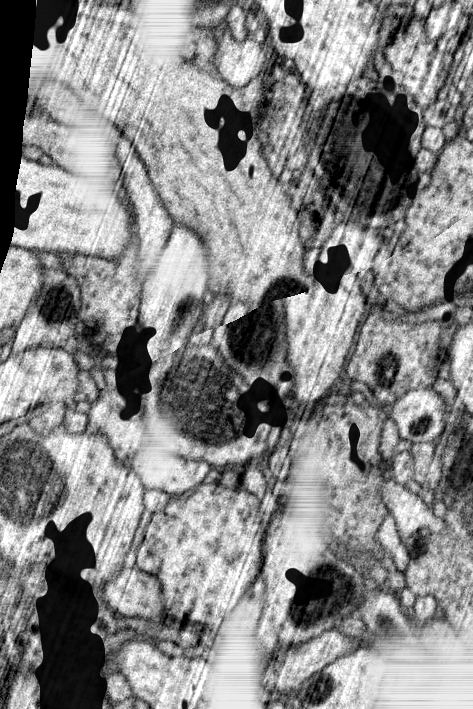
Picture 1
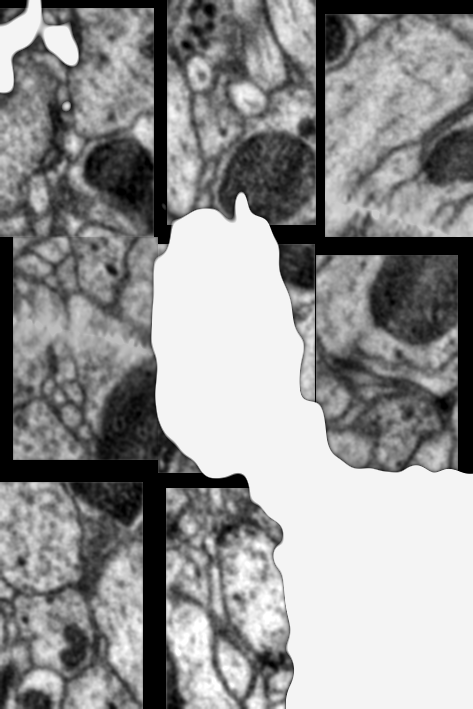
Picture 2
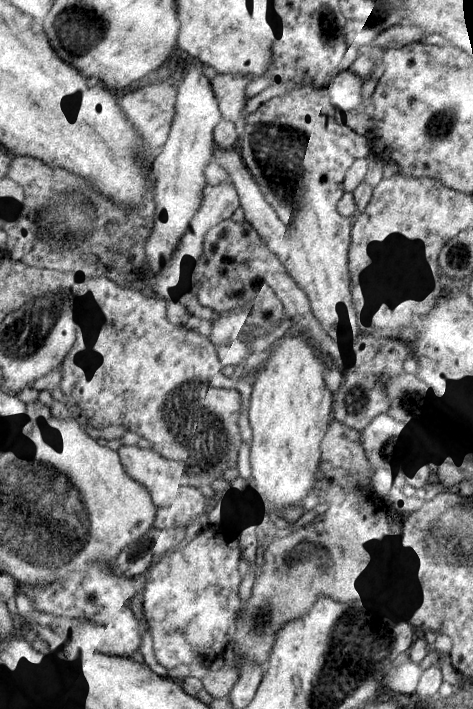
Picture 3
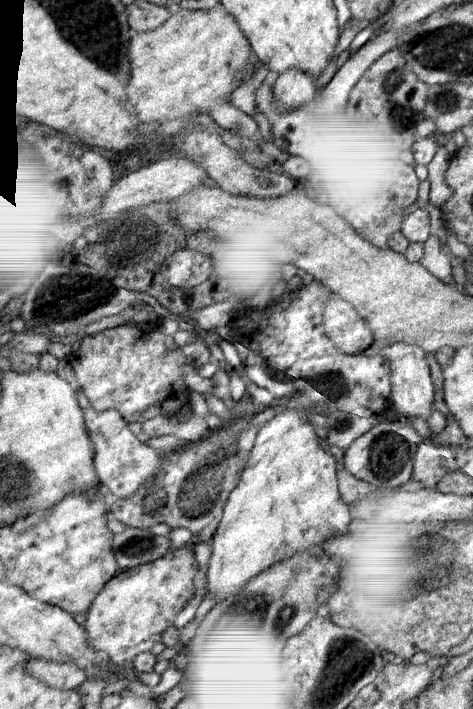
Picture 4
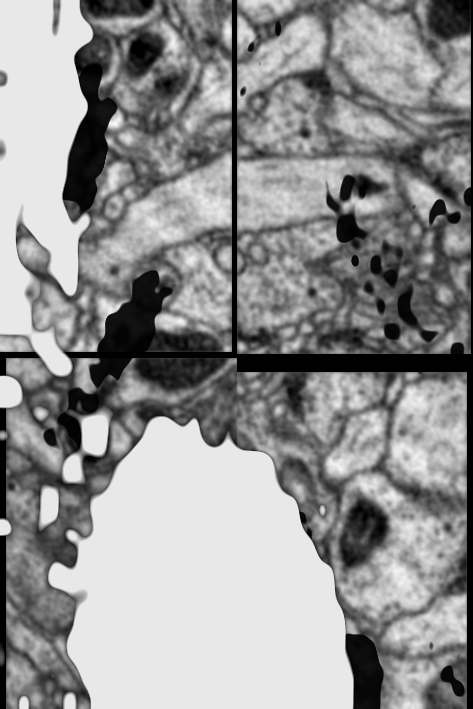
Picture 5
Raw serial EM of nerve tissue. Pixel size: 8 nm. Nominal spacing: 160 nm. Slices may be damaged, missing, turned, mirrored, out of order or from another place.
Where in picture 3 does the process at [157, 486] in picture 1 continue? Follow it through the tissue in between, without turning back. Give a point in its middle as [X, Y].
[170, 483]

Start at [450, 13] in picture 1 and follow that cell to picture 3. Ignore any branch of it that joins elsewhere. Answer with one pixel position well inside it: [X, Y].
[345, 93]

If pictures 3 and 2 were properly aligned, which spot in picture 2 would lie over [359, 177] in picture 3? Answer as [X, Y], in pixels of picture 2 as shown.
[79, 405]

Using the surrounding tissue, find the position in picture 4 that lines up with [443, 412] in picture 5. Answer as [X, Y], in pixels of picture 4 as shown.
[22, 384]

